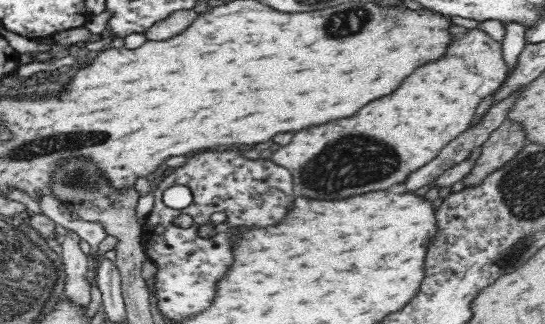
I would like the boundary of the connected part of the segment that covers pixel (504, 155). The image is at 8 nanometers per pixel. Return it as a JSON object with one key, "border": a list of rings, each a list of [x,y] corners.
{"border":[[[505,120],[480,145],[479,155],[473,163],[473,169],[463,177],[465,188],[480,186],[484,179],[494,171],[500,170],[507,162],[516,157],[517,153],[525,147],[525,133],[519,125]]]}

